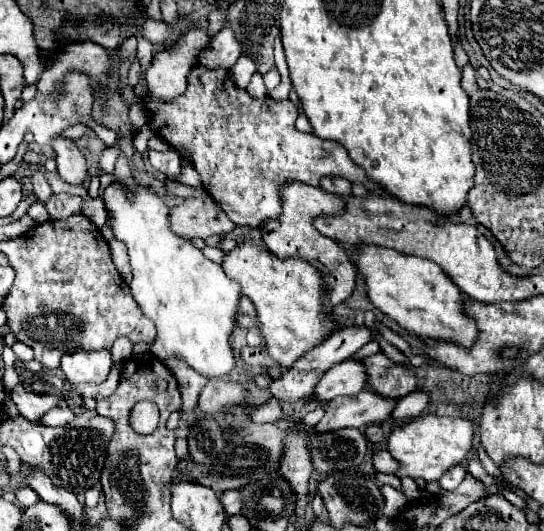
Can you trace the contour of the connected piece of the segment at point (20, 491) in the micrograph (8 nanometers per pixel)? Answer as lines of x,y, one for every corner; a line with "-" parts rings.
18,487
16,491
16,499
18,499
18,503
20,505
32,505
32,503
36,503
36,501
40,501
40,497
30,489
30,487

